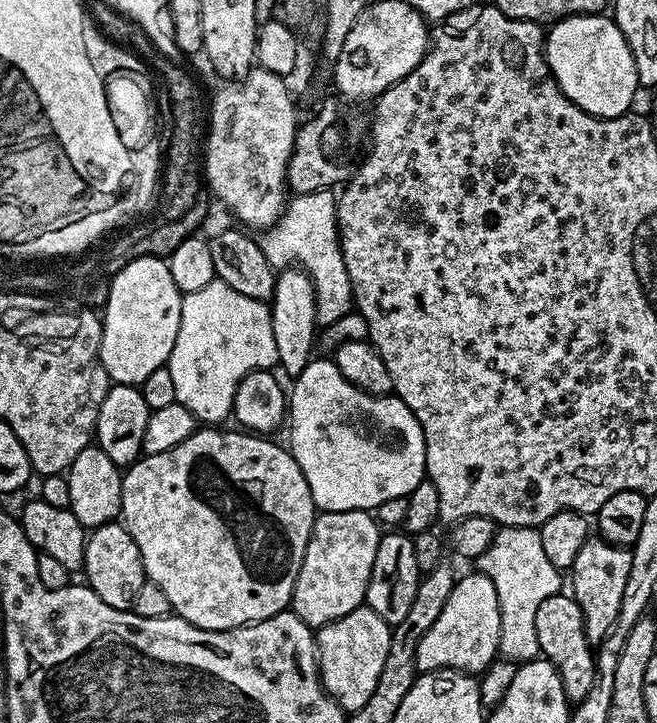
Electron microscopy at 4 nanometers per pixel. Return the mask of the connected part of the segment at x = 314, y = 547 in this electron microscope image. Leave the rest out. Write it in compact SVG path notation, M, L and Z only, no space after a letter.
M367 511L320 512L312 527L306 554L302 558L302 566L298 570L298 578L294 582L291 611L295 612L298 618L302 618L302 622L306 622L309 628L319 630L325 624L341 620L355 608L361 607L365 603L364 595L370 582L374 558L378 554L381 535L381 525L375 515L369 514Z

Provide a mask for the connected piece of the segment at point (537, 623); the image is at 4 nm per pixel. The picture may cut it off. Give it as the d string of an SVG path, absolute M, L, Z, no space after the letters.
M568 594L546 598L546 602L538 606L538 618L534 618L534 626L543 659L550 661L558 670L566 698L573 705L582 703L594 683L596 656L593 645L588 643L584 615L578 602Z

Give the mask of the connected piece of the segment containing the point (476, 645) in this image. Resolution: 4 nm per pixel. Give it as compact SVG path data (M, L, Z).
M473 571L473 576L460 576L455 586L450 590L450 598L446 598L446 606L442 606L442 614L438 614L434 626L422 634L416 651L416 671L438 672L441 668L452 668L456 672L483 674L497 659L500 650L500 607L498 594L494 590L494 582L483 572Z

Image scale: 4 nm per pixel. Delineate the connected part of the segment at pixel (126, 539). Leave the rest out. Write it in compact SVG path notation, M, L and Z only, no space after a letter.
M113 522L111 524L103 524L100 528L91 529L87 533L84 541L84 566L82 576L85 576L87 587L94 590L94 594L98 594L98 598L102 598L102 602L106 602L106 606L114 606L123 612L131 609L134 598L138 598L138 590L144 585L146 579L144 575L144 563L142 562L142 554L138 550L138 546L134 542L134 538L130 538L130 534L124 528L123 523Z

